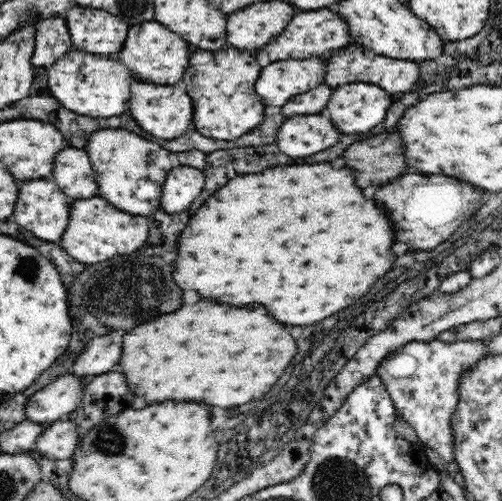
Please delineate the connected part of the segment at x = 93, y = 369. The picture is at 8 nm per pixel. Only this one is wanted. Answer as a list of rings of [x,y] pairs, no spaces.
[[[94,337],[88,343],[88,347],[84,349],[84,353],[80,353],[80,355],[75,357],[70,373],[86,380],[95,375],[110,372],[114,365],[118,365],[118,345],[110,337]]]

